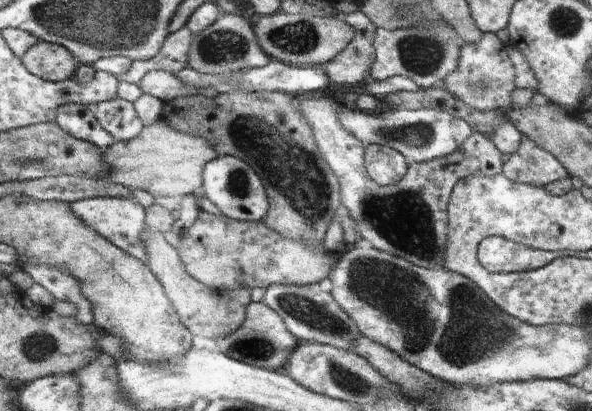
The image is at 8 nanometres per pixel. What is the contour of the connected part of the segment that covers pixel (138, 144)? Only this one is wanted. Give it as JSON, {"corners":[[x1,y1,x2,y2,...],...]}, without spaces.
{"corners":[[163,120,145,125,136,138,116,141,103,151,103,158,112,170,105,177,127,189,140,188,153,197,174,197,201,194,204,167,218,155,205,138,176,132]]}

